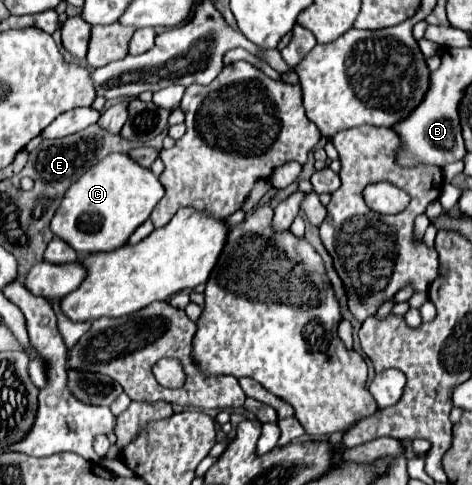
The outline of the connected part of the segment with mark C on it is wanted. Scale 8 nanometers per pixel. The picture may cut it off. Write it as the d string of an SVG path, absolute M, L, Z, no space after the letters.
M109 154L67 190L51 222L51 230L79 256L109 252L125 246L129 236L151 216L163 194L159 178L149 168L143 168L127 154Z

